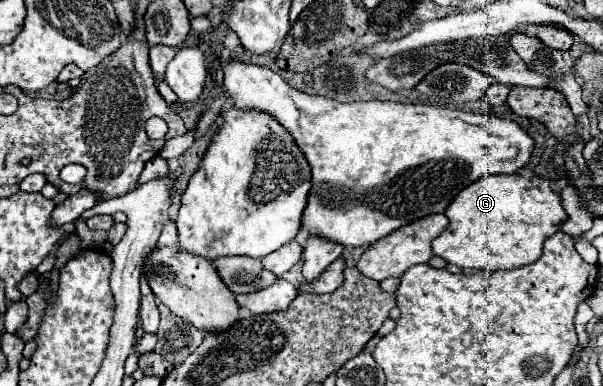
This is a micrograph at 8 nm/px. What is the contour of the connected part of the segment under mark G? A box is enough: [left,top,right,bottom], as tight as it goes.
[431,175,567,269]

